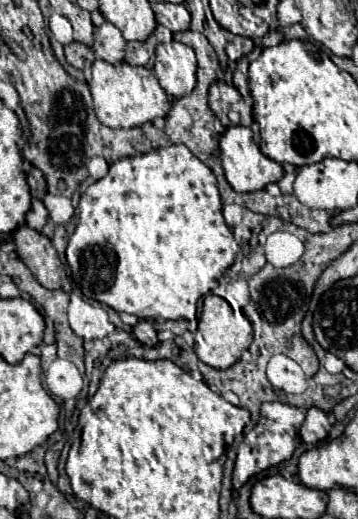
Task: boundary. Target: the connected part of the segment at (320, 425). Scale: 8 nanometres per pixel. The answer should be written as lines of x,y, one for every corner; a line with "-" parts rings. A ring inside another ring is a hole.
312,406
306,412
306,420
304,420
302,428
300,428
300,438
306,444
318,444
328,436
330,428
332,428
332,424
328,422
326,412
322,412
320,408

